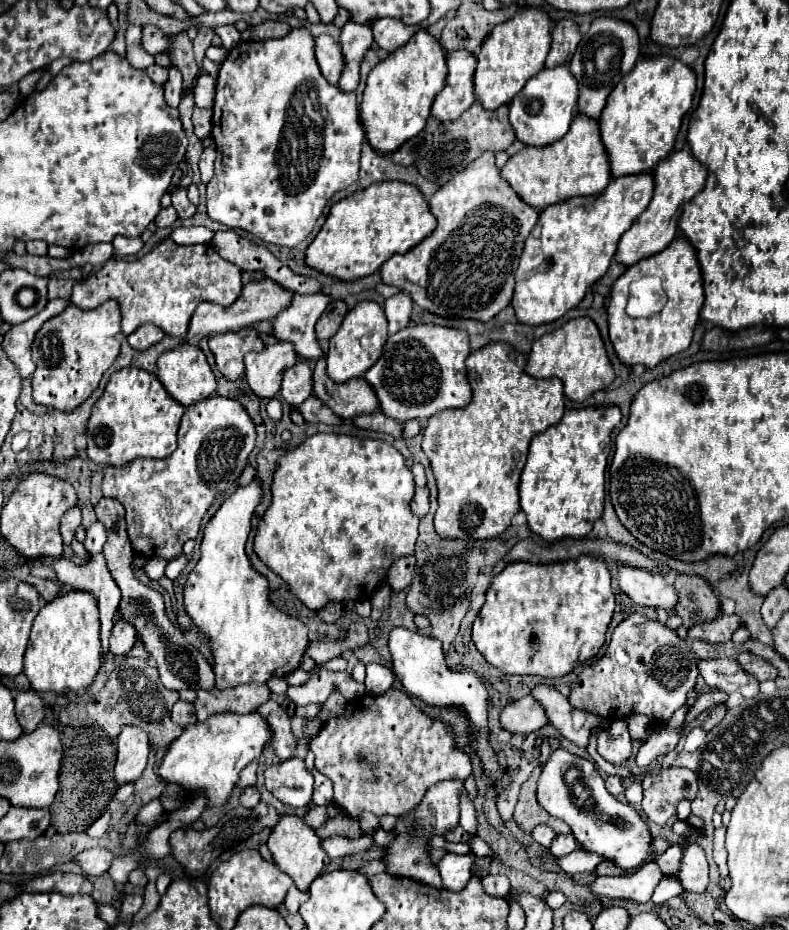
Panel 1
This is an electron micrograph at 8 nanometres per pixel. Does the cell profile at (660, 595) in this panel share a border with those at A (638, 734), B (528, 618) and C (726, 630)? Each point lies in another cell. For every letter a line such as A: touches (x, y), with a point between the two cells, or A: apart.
A: apart
B: touches (609, 569)
C: apart

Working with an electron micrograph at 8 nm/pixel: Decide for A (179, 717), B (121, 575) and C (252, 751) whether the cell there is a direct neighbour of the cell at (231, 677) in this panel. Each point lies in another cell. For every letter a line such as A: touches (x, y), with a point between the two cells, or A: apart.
A: apart
B: touches (213, 674)
C: apart

